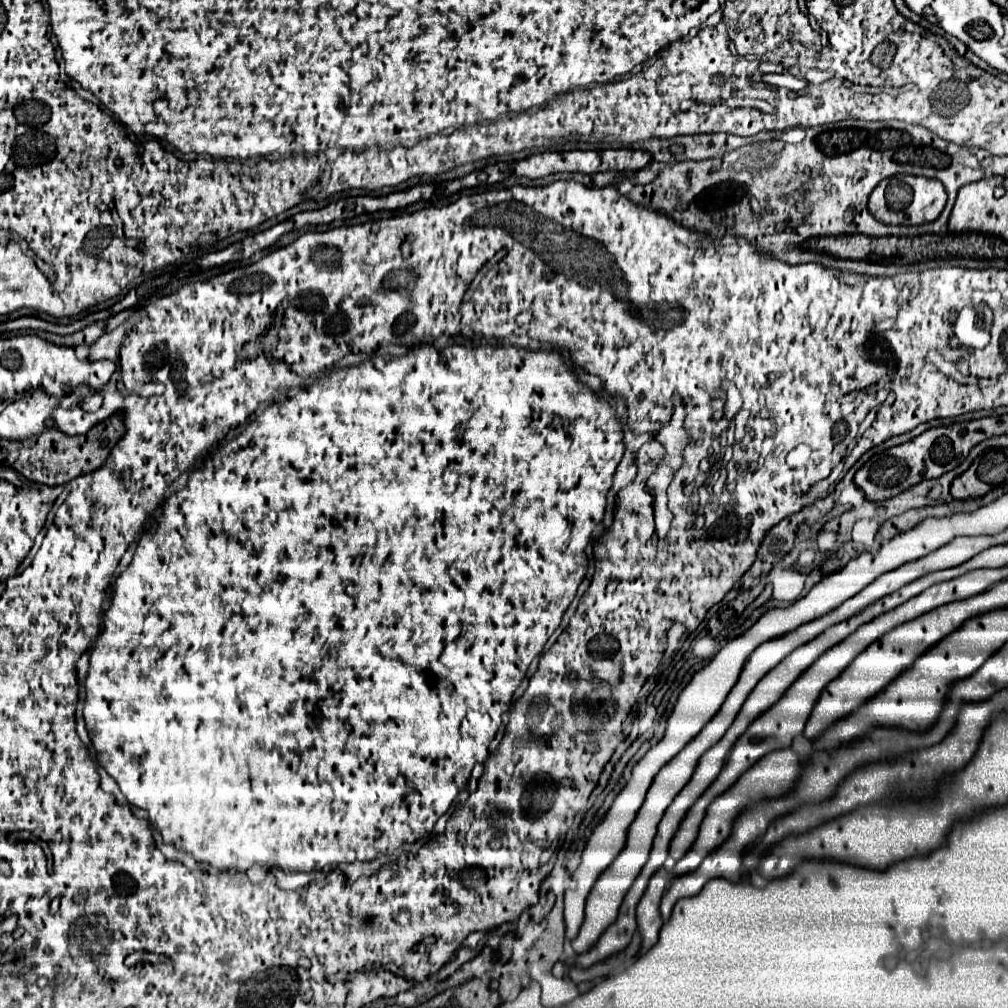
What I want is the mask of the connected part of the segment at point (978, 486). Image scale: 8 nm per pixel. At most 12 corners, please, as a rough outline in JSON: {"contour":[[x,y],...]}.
{"contour":[[976,466],[954,478],[950,486],[958,500],[982,496],[990,484],[976,476]]}

